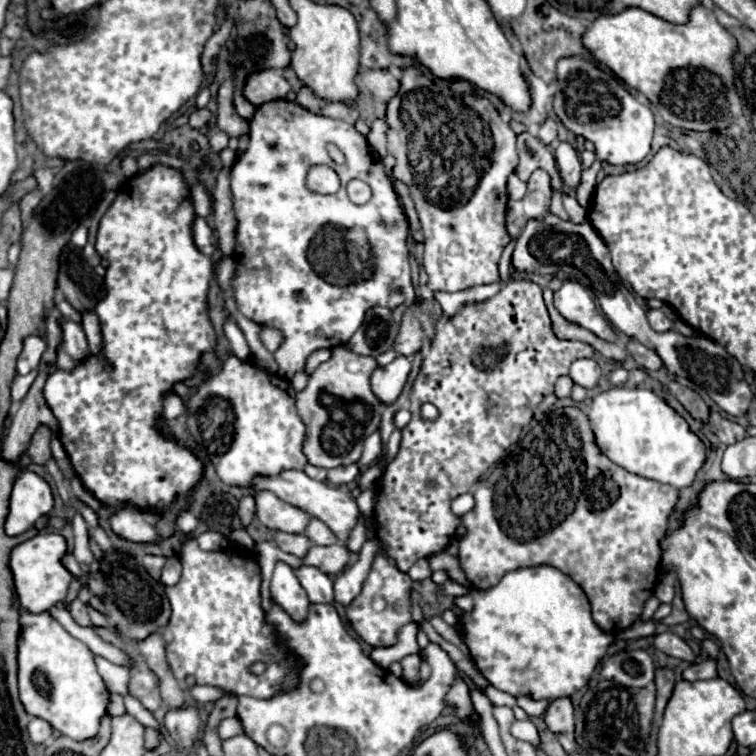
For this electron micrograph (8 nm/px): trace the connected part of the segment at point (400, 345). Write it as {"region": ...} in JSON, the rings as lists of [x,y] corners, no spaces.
{"region":[[[418,303],[410,305],[402,317],[402,323],[400,323],[400,333],[396,337],[396,343],[394,343],[394,349],[404,355],[404,357],[410,357],[414,355],[416,351],[420,351],[428,331],[430,331],[432,323],[430,319],[426,317],[426,313],[420,309]]]}

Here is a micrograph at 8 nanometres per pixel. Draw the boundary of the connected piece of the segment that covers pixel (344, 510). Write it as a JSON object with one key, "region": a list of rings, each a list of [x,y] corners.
{"region":[[[282,471],[278,477],[256,477],[252,481],[252,489],[258,489],[258,491],[268,489],[268,491],[276,493],[282,501],[286,501],[290,505],[296,505],[296,507],[304,509],[306,513],[310,513],[312,517],[324,521],[344,545],[348,543],[348,535],[356,527],[358,517],[360,517],[358,505],[356,505],[350,491],[330,487],[330,485],[326,485],[322,481],[314,481],[304,471]]]}

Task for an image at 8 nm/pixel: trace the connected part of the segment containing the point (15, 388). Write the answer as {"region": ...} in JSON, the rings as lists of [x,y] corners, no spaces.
{"region":[[[34,369],[28,375],[16,375],[14,377],[14,383],[12,383],[12,397],[14,397],[14,401],[22,401],[24,399],[24,395],[28,393],[28,389],[34,383],[36,375],[38,375],[38,371]]]}

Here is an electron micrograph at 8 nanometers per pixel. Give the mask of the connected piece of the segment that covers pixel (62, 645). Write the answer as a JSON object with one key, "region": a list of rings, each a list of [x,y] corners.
{"region":[[[22,611],[20,623],[18,689],[26,713],[48,721],[52,729],[76,741],[94,737],[110,699],[110,693],[96,671],[94,655],[82,641],[74,639],[56,619],[52,619],[48,611],[38,615]]]}

